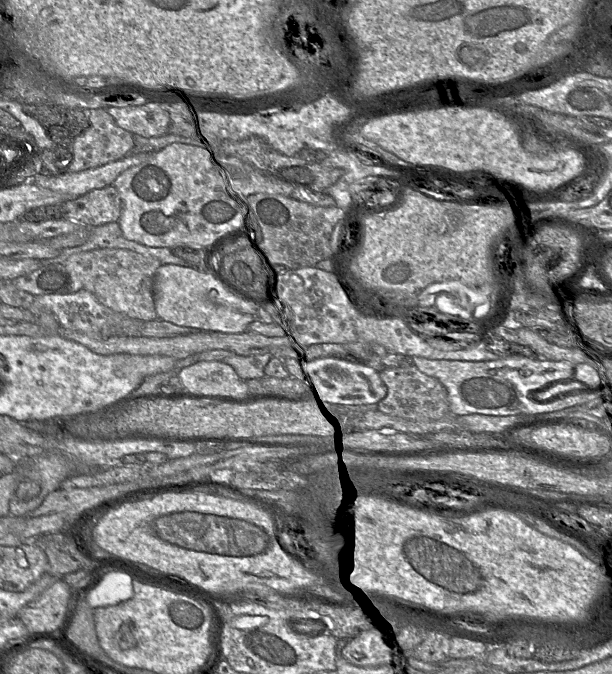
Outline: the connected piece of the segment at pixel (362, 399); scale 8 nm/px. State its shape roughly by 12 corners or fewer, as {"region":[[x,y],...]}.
{"region":[[343,357],[297,360],[298,377],[338,406],[378,403],[381,374]]}

